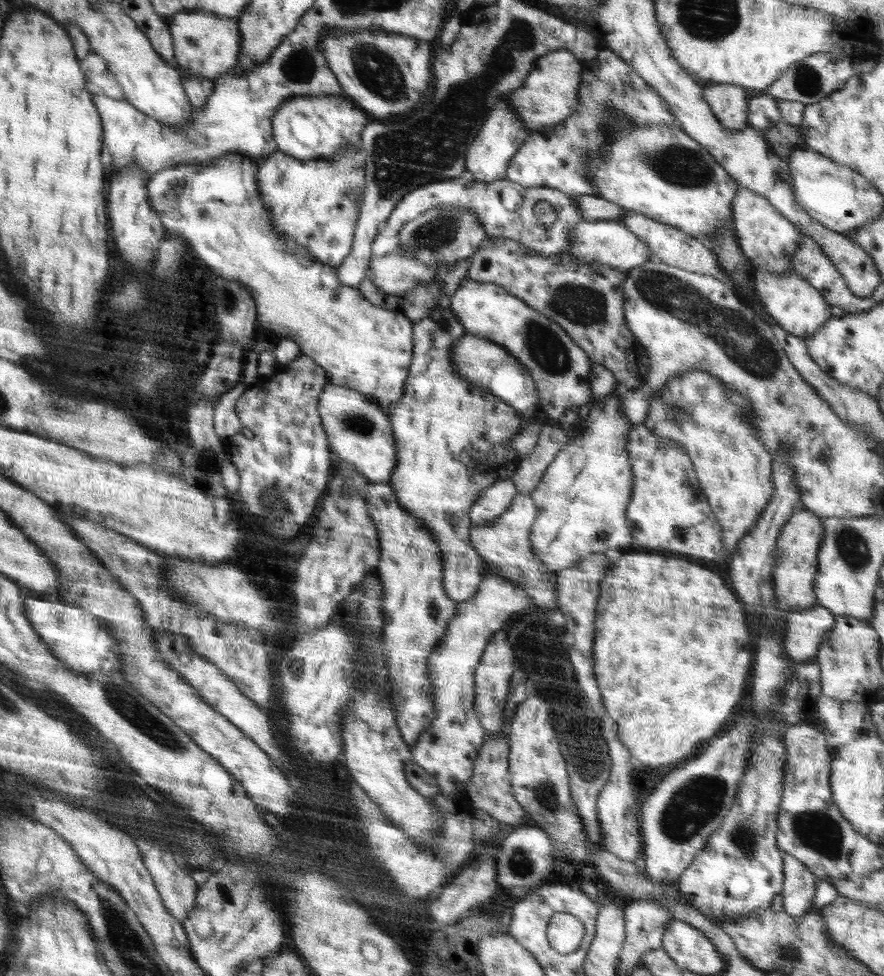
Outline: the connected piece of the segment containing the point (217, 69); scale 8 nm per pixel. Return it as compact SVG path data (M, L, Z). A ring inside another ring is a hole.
M190 11L172 16L168 25L173 38L174 65L181 76L191 74L214 80L230 72L243 53L243 39L236 19L206 11Z

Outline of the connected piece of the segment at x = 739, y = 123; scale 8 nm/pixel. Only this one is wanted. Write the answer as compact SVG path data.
M714 84L703 88L703 97L722 126L732 131L748 126L749 98L743 86Z

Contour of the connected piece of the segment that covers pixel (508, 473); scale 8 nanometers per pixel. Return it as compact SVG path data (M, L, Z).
M447 302L442 305L437 306L431 313L422 320L413 323L413 356L411 358L411 363L408 369L408 374L406 377L406 384L404 384L404 392L402 396L392 404L391 413L389 415L389 421L392 425L393 437L396 445L396 457L398 457L398 462L396 462L396 468L390 476L390 480L386 483L392 487L396 499L398 499L398 505L400 505L406 512L409 512L412 516L420 518L420 523L430 531L432 539L434 539L441 552L441 561L443 566L443 589L448 595L448 599L456 603L465 602L474 597L474 594L479 591L479 584L482 582L482 577L487 573L487 567L483 558L474 550L472 543L470 542L470 528L472 528L472 522L469 517L470 507L476 503L476 500L482 496L482 492L488 489L488 486L496 484L498 480L502 478L510 478L516 474L518 466L523 458L517 456L513 450L511 450L511 440L521 431L522 418L520 418L517 410L514 410L512 406L495 399L495 397L489 392L487 388L474 386L469 380L462 378L457 373L457 370L453 367L451 363L451 348L453 344L461 337L466 334L465 328L458 322L456 315L452 312Z

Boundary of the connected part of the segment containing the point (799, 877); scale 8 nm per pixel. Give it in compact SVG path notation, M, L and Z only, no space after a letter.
M787 852L783 853L783 889L781 890L784 911L793 918L801 918L814 907L817 885L815 877L803 862Z

